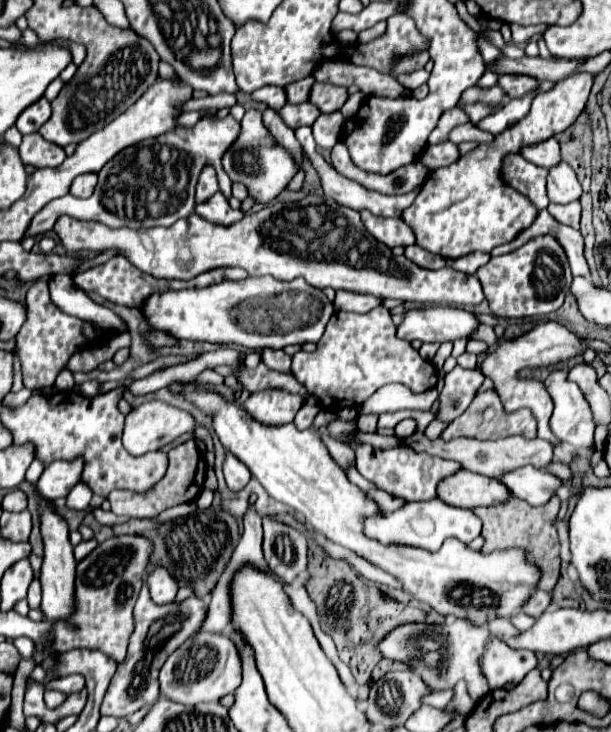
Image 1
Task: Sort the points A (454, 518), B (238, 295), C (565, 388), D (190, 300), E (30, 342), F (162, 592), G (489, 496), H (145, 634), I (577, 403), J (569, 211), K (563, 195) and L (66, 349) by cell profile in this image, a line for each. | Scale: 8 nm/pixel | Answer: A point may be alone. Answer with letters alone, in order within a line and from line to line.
A
B D
C I
E L
F
G
H
J
K

